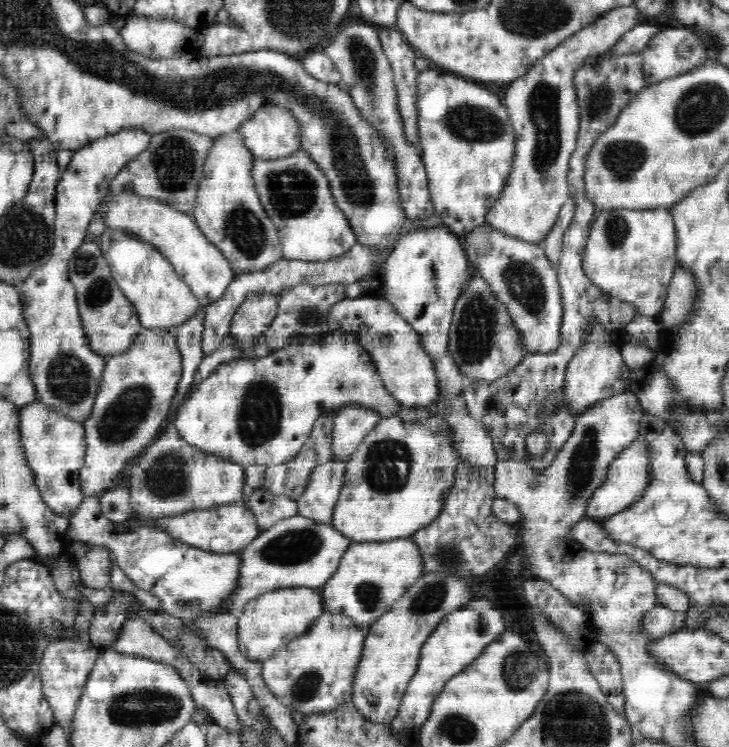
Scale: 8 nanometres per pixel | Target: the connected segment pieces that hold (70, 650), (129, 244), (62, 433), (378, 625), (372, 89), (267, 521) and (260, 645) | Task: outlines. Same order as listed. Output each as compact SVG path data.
M84 636L82 640L67 639L53 641L44 651L40 663L40 678L45 700L48 700L55 716L55 725L70 728L78 702L82 697L88 675L93 670L94 663L100 654L99 648L90 643L90 638Z
M105 230L100 247L103 257L110 265L114 281L130 300L131 306L134 306L134 313L140 319L141 330L174 330L200 310L202 305L190 287L175 272L172 263L154 246L127 232Z
M38 400L22 405L19 409L21 443L26 463L34 471L36 487L44 503L67 520L84 500L79 473L87 452L83 423L64 416Z
M423 573L388 612L367 628L351 701L363 718L373 724L392 723L396 718L407 684L418 668L423 644L446 615L470 602L470 584L471 580L454 573Z
M348 22L338 32L338 36L324 48L332 59L336 70L342 75L342 82L346 82L348 93L358 107L360 115L382 135L384 146L390 157L394 159L396 175L398 175L398 194L402 201L402 208L408 220L428 220L434 216L435 208L428 189L428 177L420 151L417 146L410 144L405 137L402 117L398 112L398 99L393 79L393 70L386 53L382 48L379 27L364 22Z
M253 490L250 498L248 498L247 506L254 513L261 531L268 530L268 528L274 526L279 520L298 515L297 501L287 496L271 494L268 490Z
M288 587L266 591L246 603L244 612L237 620L239 649L246 659L262 664L277 648L288 646L294 638L304 634L324 611L319 589Z

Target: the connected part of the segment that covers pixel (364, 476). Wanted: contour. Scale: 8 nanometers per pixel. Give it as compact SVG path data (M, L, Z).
M433 407L429 410L432 416L416 422L403 421L398 415L381 418L346 461L345 483L334 507L331 525L353 543L410 537L428 526L444 508L446 497L454 487L458 451L454 449L448 421L435 413Z

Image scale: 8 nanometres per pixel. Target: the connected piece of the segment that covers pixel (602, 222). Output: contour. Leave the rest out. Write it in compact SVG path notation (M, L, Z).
M669 208L606 209L595 216L582 269L602 293L632 303L638 315L657 319L677 266L676 250L676 226Z

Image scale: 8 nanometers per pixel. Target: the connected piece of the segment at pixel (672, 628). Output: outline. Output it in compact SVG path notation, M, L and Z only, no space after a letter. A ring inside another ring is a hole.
M657 604L644 615L642 633L646 637L659 639L682 629L684 620L686 620L685 611L674 611Z

